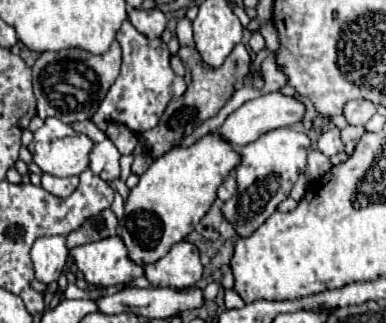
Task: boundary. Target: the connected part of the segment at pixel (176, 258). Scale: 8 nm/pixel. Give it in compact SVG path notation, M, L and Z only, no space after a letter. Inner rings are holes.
M188 240L176 242L166 256L162 256L158 262L146 264L144 270L150 284L158 288L184 290L194 286L202 278L198 248Z

